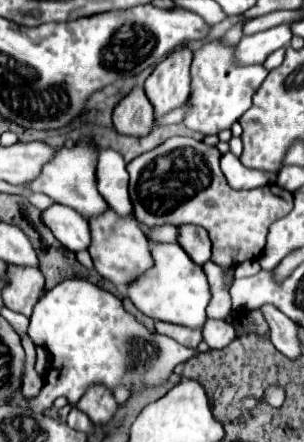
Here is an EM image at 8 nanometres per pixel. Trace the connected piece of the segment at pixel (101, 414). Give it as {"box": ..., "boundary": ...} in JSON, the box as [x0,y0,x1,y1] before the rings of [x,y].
{"box":[76,384,118,424],"boundary":[[[92,384],[84,396],[76,402],[76,408],[82,410],[84,414],[88,414],[88,418],[94,424],[106,424],[112,420],[118,404],[112,396],[112,392],[102,386],[102,384]]]}

